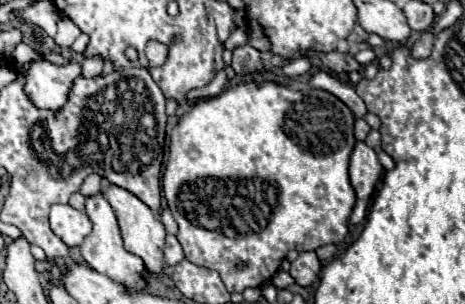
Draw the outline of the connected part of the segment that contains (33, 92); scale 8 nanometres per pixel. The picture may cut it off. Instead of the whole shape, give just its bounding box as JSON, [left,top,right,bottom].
[25,58,81,110]

